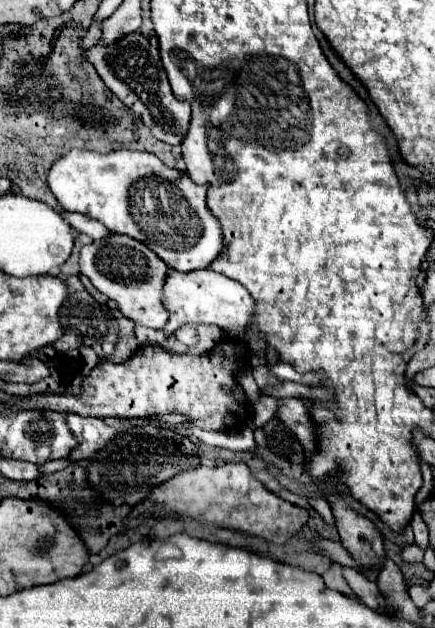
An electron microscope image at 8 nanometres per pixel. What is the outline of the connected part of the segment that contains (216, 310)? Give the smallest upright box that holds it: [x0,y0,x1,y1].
[135,268,255,346]

